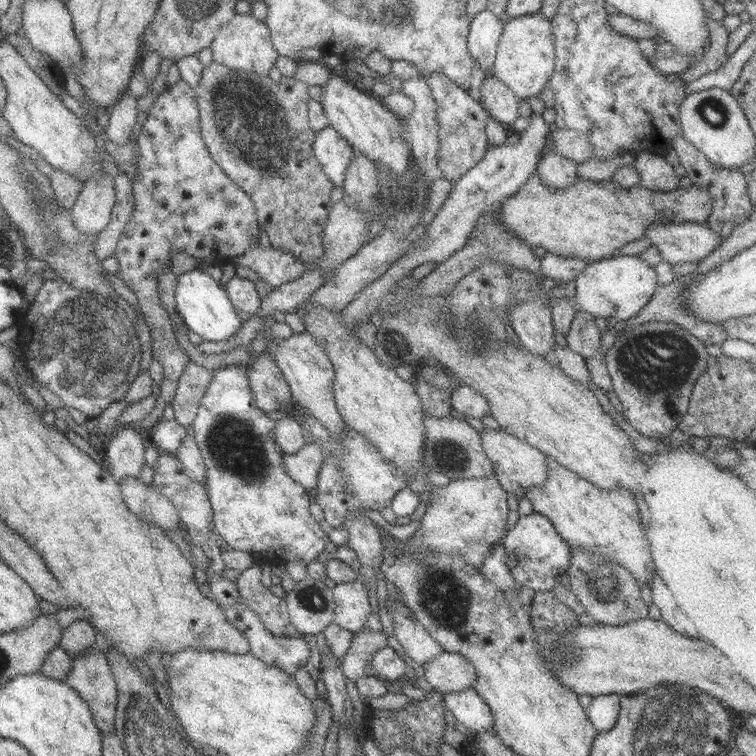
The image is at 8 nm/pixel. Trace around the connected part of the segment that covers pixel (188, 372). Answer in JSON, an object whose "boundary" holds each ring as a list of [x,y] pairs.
{"boundary":[[[196,364],[186,366],[171,403],[178,424],[186,428],[192,426],[211,381],[212,371]]]}

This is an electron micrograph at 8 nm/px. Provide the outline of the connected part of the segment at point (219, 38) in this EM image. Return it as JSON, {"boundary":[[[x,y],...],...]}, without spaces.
{"boundary":[[[236,14],[234,18],[224,23],[210,47],[214,61],[243,72],[254,71],[261,75],[268,75],[279,57],[273,47],[268,26],[250,14]]]}

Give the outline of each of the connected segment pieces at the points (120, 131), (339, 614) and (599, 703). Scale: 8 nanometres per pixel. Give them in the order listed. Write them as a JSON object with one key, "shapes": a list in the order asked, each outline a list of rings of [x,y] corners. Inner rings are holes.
{"shapes":[[[[129,91],[116,103],[116,106],[108,110],[110,117],[105,136],[116,146],[124,146],[134,130],[136,116],[139,112],[136,101],[137,97]]],[[[356,578],[352,582],[336,583],[333,588],[335,623],[352,633],[362,631],[372,612],[365,586]]],[[[619,694],[593,697],[586,712],[590,722],[600,733],[608,732],[616,724],[621,711],[621,697]]]]}

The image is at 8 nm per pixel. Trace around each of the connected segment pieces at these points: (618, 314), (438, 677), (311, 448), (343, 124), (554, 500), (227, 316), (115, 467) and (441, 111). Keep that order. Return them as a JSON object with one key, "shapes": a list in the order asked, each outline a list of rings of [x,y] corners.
{"shapes":[[[[614,255],[598,261],[592,261],[573,283],[577,292],[574,298],[576,298],[575,301],[582,312],[588,312],[592,316],[601,316],[608,320],[613,317],[616,321],[622,320],[622,322],[642,310],[659,287],[656,269],[639,255]]],[[[442,651],[423,664],[423,676],[441,693],[473,689],[477,672],[460,653]]],[[[315,442],[304,445],[296,454],[283,456],[286,474],[304,489],[313,492],[318,486],[323,450]]],[[[337,71],[321,90],[320,102],[329,126],[345,138],[355,152],[366,154],[373,163],[381,162],[398,174],[407,170],[410,160],[413,159],[413,152],[403,119],[390,112],[380,98],[363,89],[347,74]]],[[[547,455],[548,476],[542,484],[542,488],[530,488],[526,492],[527,498],[537,513],[543,514],[550,519],[558,534],[571,546],[582,548],[584,550],[597,551],[604,558],[614,559],[616,563],[626,567],[640,586],[648,584],[651,581],[654,570],[654,562],[650,556],[650,542],[646,540],[644,531],[641,526],[641,516],[638,511],[638,504],[635,496],[626,490],[618,489],[612,492],[600,490],[591,484],[590,481],[584,480],[579,474],[571,471],[569,468],[558,464],[554,458]]],[[[197,267],[184,274],[177,276],[174,296],[176,299],[177,311],[184,324],[200,335],[203,340],[220,342],[233,337],[240,329],[242,323],[236,314],[236,308],[229,299],[225,287],[221,287],[219,281],[214,280],[211,271],[204,267]]],[[[127,425],[123,430],[113,432],[101,444],[105,458],[110,462],[105,470],[110,471],[118,482],[126,477],[140,478],[142,467],[146,464],[145,443],[140,433],[134,425]]],[[[432,72],[424,77],[427,78],[429,87],[433,92],[433,97],[435,98],[435,111],[437,112],[437,121],[439,124],[438,134],[441,144],[437,155],[438,165],[442,169],[444,178],[448,181],[455,182],[471,168],[478,165],[478,162],[484,158],[490,149],[485,130],[488,119],[491,116],[481,102],[474,100],[465,88],[462,88],[458,83],[450,80],[447,76],[439,72]]]]}

